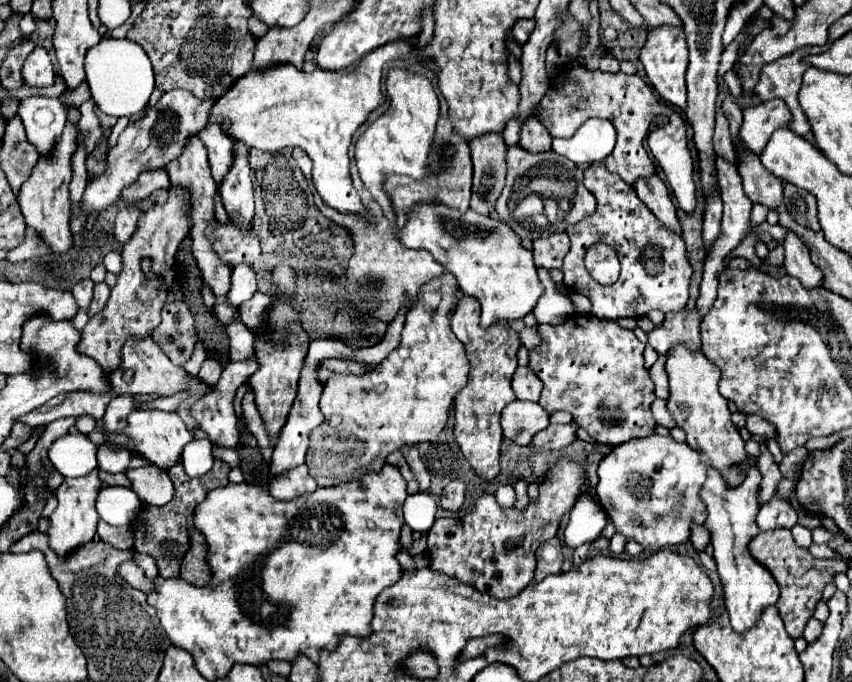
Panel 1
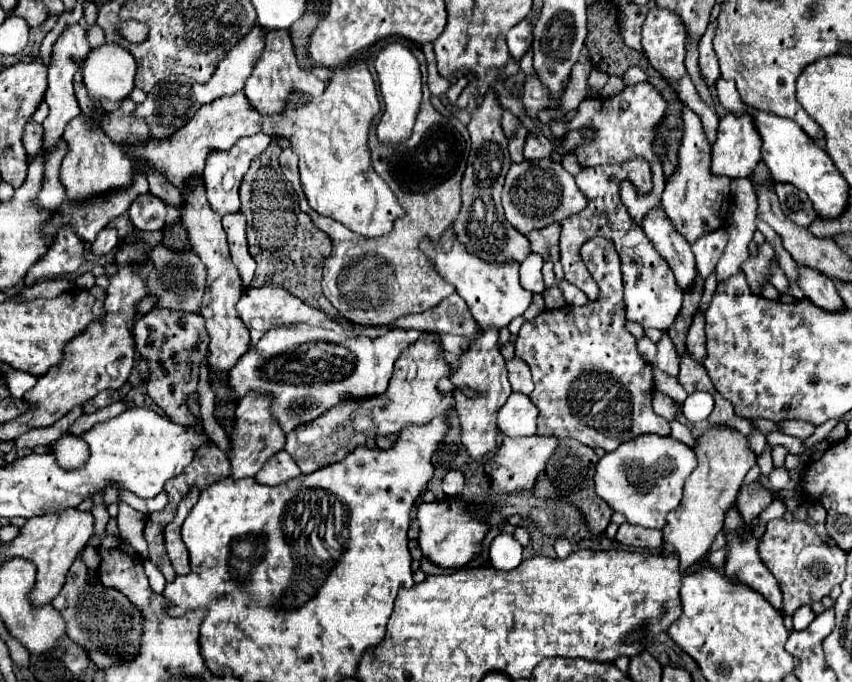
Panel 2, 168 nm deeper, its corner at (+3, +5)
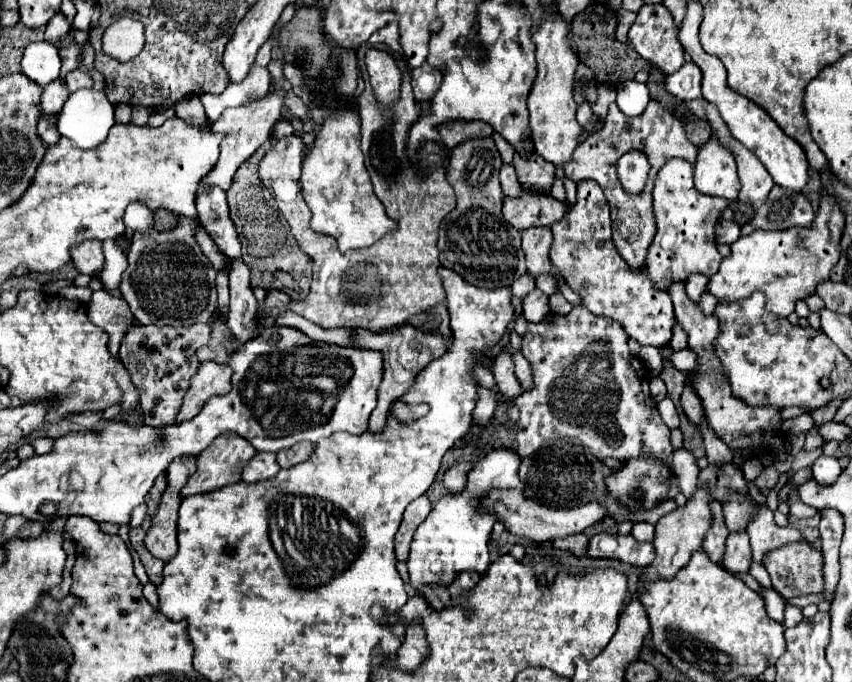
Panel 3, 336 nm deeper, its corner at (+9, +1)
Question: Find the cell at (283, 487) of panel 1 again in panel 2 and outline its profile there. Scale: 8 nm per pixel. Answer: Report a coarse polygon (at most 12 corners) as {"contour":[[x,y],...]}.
{"contour":[[279,450],[255,474],[259,484],[277,486],[299,476],[293,458]]}

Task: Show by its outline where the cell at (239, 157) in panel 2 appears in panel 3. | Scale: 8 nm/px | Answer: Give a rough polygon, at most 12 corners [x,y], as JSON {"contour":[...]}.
{"contour":[[203,186],[197,212],[203,228],[229,258],[241,242],[225,190]]}

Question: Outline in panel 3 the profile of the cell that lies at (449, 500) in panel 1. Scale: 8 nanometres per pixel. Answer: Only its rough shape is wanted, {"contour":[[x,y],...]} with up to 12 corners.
{"contour":[[459,462],[445,472],[445,488],[463,492],[471,464]]}

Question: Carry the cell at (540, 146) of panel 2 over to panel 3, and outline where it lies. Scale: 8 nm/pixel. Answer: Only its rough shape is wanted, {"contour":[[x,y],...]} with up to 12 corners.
{"contour":[[515,154],[513,166],[523,186],[551,190],[555,166],[539,154]]}

